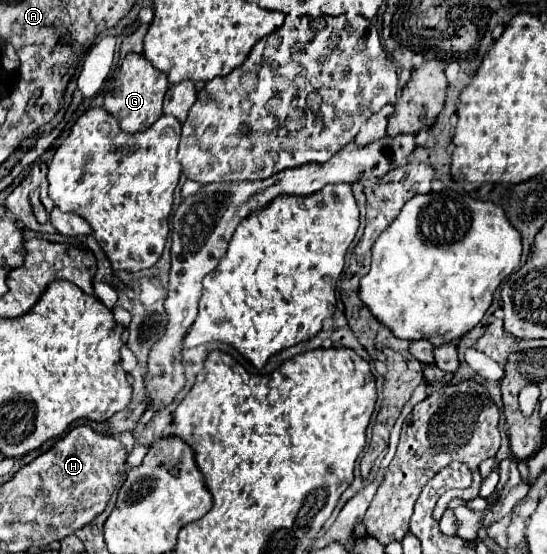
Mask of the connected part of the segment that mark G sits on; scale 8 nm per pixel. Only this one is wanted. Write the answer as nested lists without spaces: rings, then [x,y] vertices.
[[[130,52],[124,58],[124,64],[120,66],[114,90],[106,92],[106,96],[104,96],[104,108],[110,114],[114,114],[114,118],[118,118],[120,128],[124,132],[132,134],[132,132],[138,132],[138,130],[144,130],[144,128],[152,126],[160,118],[162,100],[164,100],[166,90],[168,90],[166,74],[154,70],[154,66],[142,54]]]

